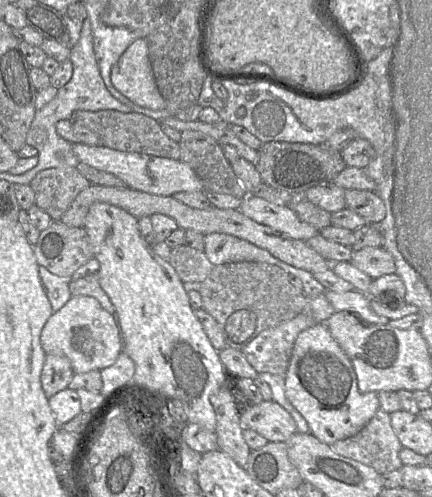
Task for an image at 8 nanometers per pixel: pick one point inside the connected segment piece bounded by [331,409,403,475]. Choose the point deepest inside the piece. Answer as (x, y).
(376, 445)

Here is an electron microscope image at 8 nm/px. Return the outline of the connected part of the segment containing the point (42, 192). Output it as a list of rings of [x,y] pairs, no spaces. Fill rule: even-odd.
[[[76,167],[42,170],[30,183],[35,193],[35,205],[53,221],[60,221],[77,195],[90,185]]]

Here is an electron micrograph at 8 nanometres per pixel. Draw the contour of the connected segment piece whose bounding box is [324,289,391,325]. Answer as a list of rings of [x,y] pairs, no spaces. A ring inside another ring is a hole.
[[[355,289],[347,292],[326,290],[324,295],[336,311],[351,312],[368,325],[387,324],[391,321],[387,317],[375,313],[369,296],[361,291]]]

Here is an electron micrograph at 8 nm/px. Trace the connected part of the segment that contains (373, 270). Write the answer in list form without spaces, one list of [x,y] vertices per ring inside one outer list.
[[[382,246],[354,250],[350,262],[372,279],[392,274],[396,271],[393,256]]]

